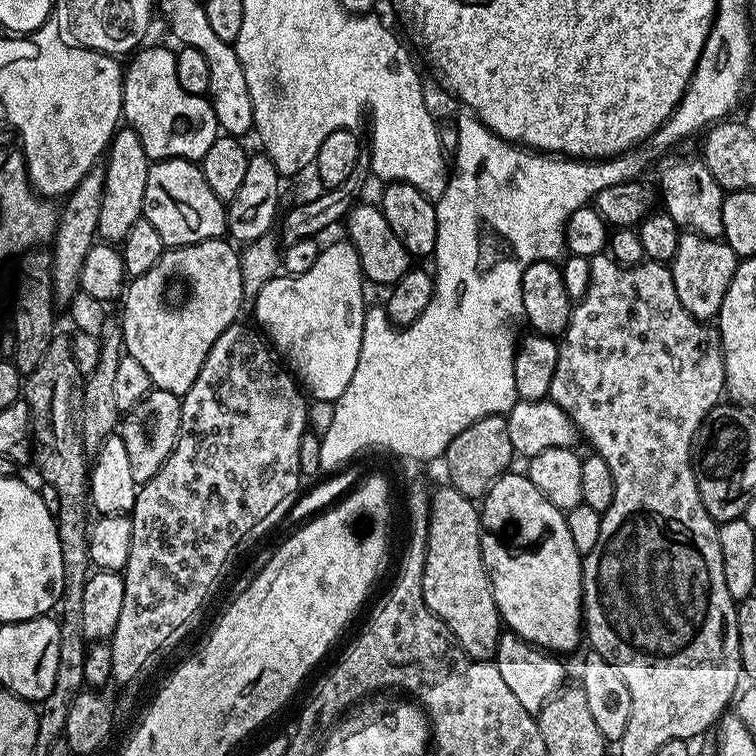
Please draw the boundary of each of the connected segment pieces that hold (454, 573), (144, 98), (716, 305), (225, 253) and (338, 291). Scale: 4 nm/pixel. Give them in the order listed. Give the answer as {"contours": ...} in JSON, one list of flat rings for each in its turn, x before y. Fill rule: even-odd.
{"contours":[[[445,486,431,493,432,509,428,512,428,545,426,546,426,570,422,574,422,596,426,598,426,606,430,606,430,610,439,618,443,624,452,631,452,637,455,638,460,649,469,656,471,660,487,660,491,661,498,650,498,638,502,631,502,621,500,611,494,602,494,594,492,593,492,583,488,577,488,571,484,565,482,558,482,546,480,545,480,509,467,496,462,495,457,488]],[[141,47,127,62,124,68,124,106,123,119,127,127,132,128,142,141,142,150,146,150,149,161,190,160,200,162,204,159,210,146,214,145,218,135,216,115,212,101,207,95,195,96,182,88,178,82,176,52,168,48]],[[685,231,670,262,674,290,678,290,678,302,682,302,682,306,686,306,694,318,705,322,715,321,722,310,722,298,726,298,726,290,730,290,737,263,736,252,723,239,711,240,699,236,697,232]],[[221,238,187,244,184,248,168,248,162,252,156,265,127,285,122,296,122,348,144,367,146,374,150,374,153,388,184,397,190,386,194,386,194,378,198,378,198,370,202,370,202,362,206,362,210,346,218,342,218,334,237,323,240,303,245,303,246,297,243,292,241,253,231,246,227,239]],[[341,238,337,244,329,248,327,245,321,251,318,262,314,262,306,274,277,274,254,298,255,323,259,331,283,357,303,391,313,401,335,402,346,386,350,386,350,378,354,378,354,366,358,366,358,354,362,350,366,311,364,287,366,281,358,250,347,239]]]}

